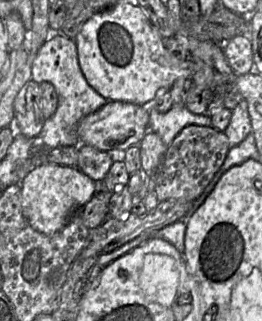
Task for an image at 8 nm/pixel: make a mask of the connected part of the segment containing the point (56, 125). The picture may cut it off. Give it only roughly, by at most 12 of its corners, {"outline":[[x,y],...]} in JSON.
{"outline":[[52,31],[31,79],[52,83],[46,148],[79,147],[78,124],[108,100],[85,79],[75,40]]}

